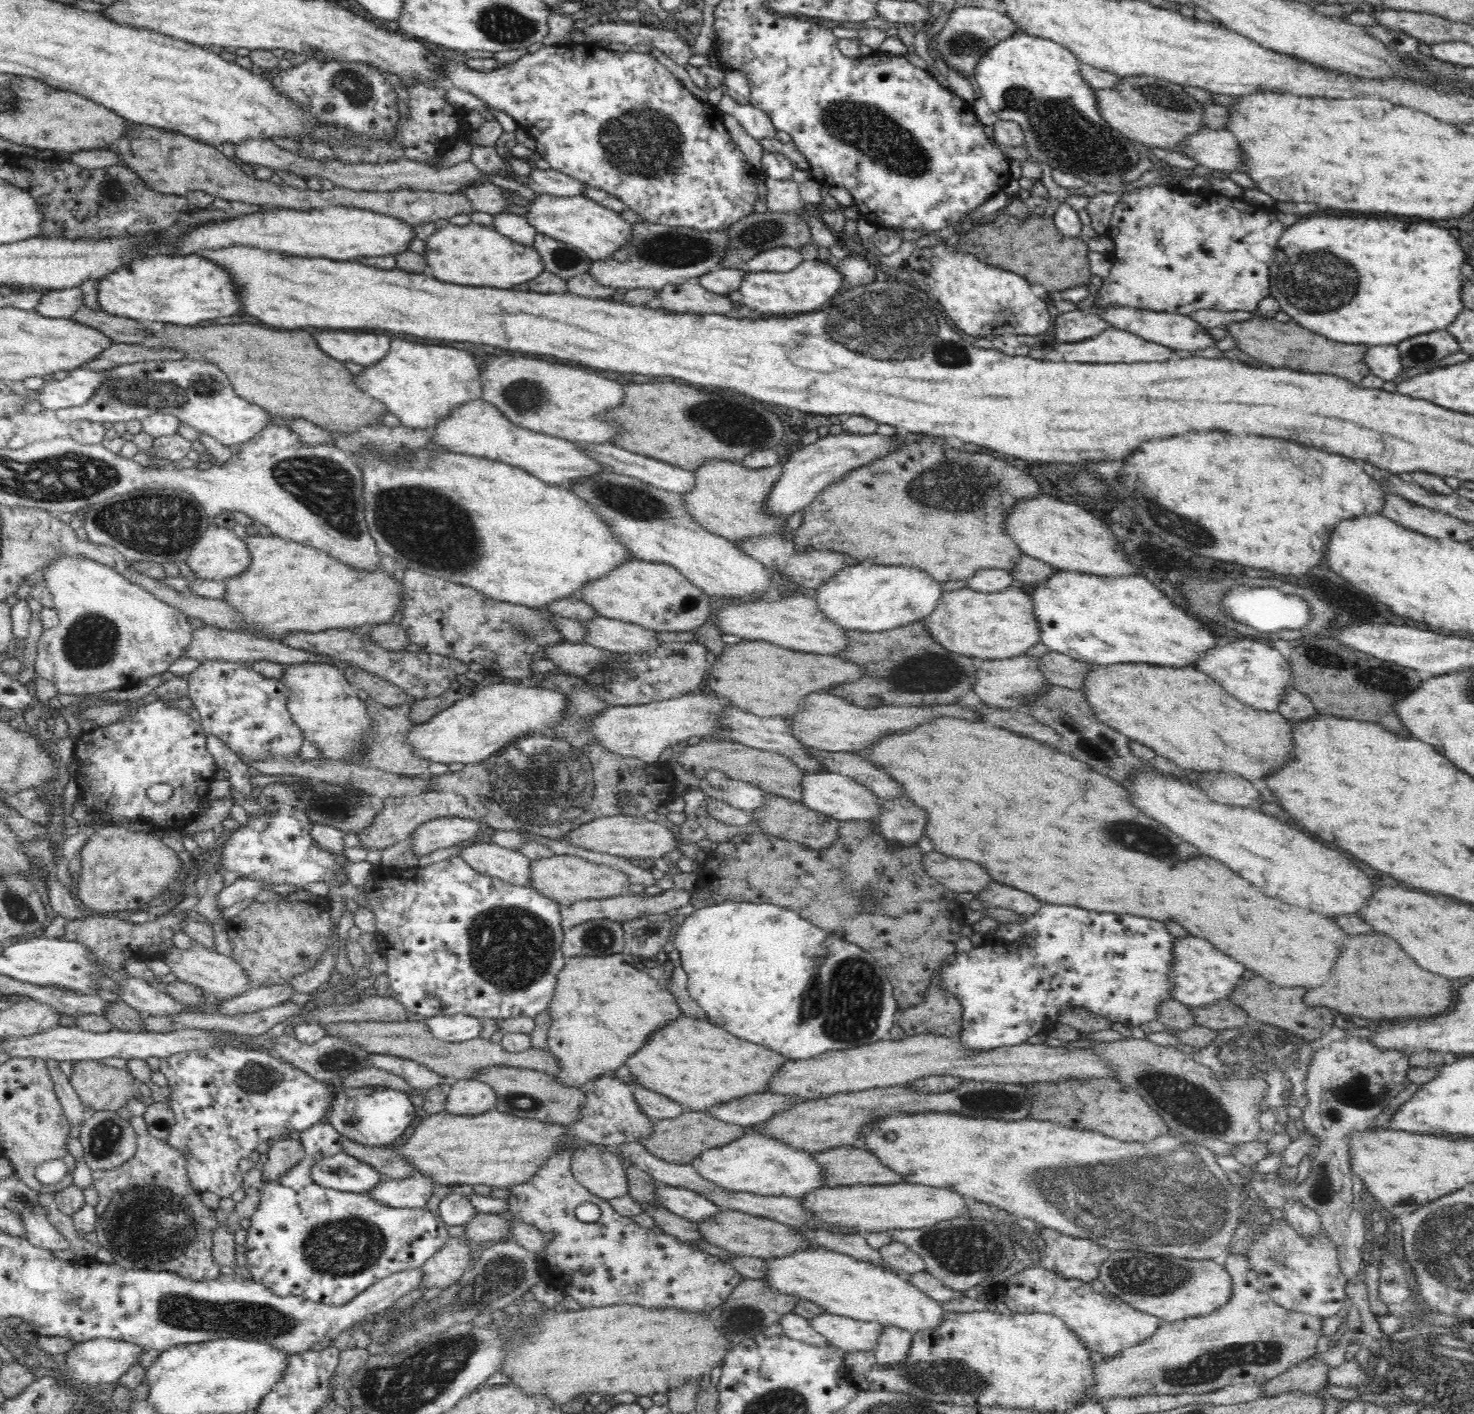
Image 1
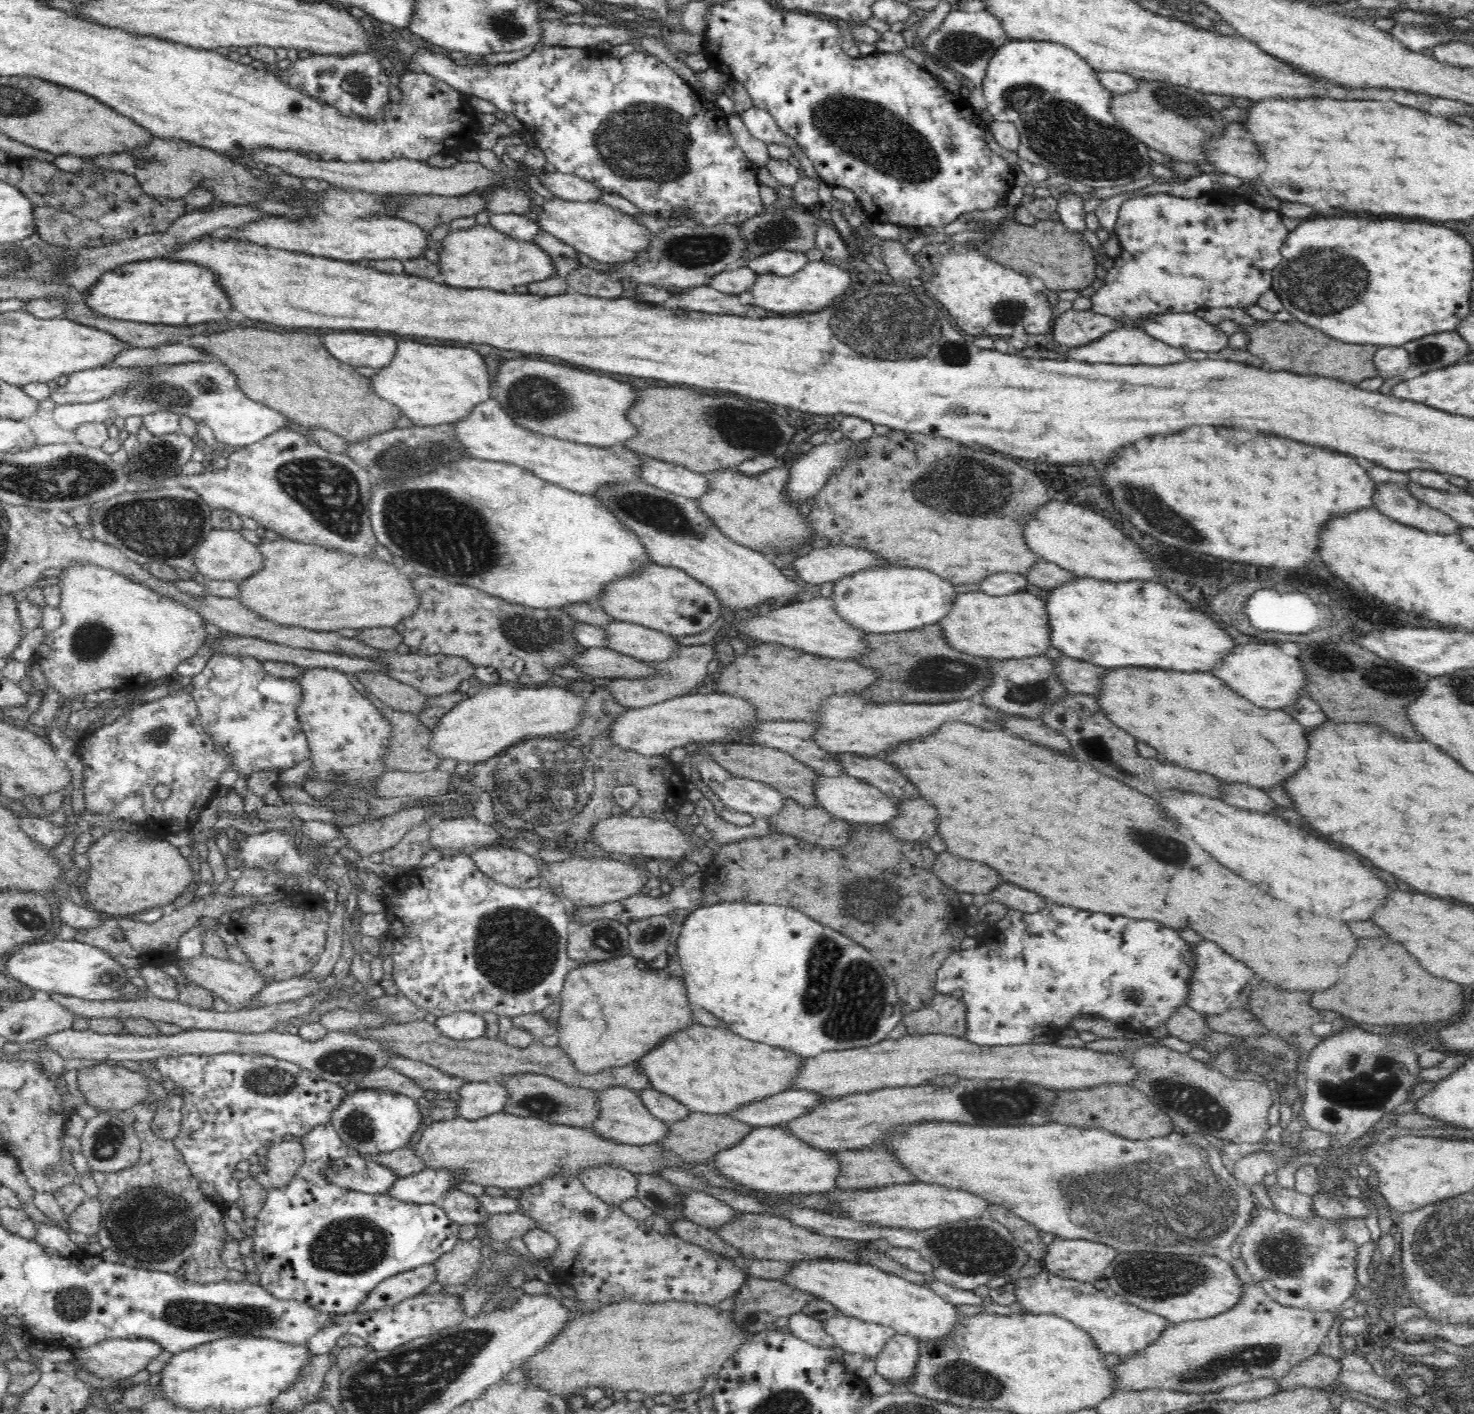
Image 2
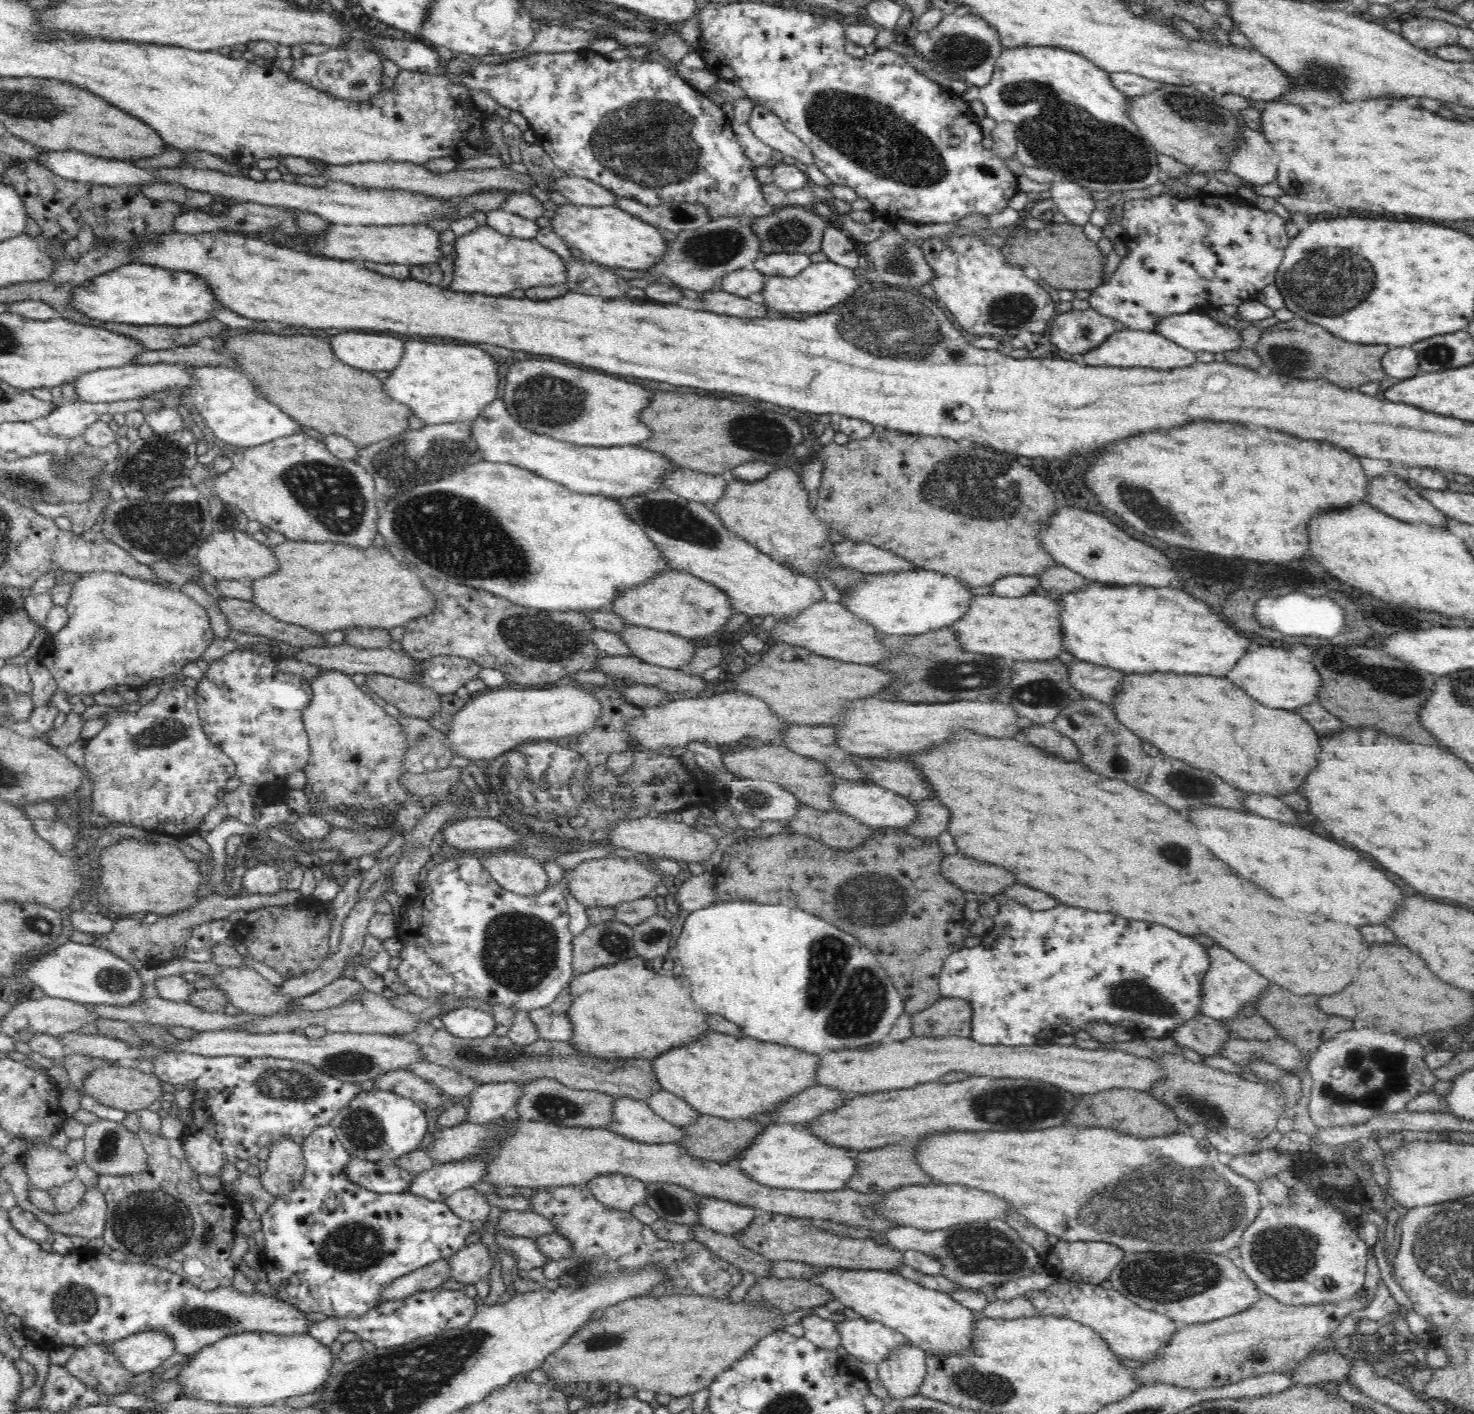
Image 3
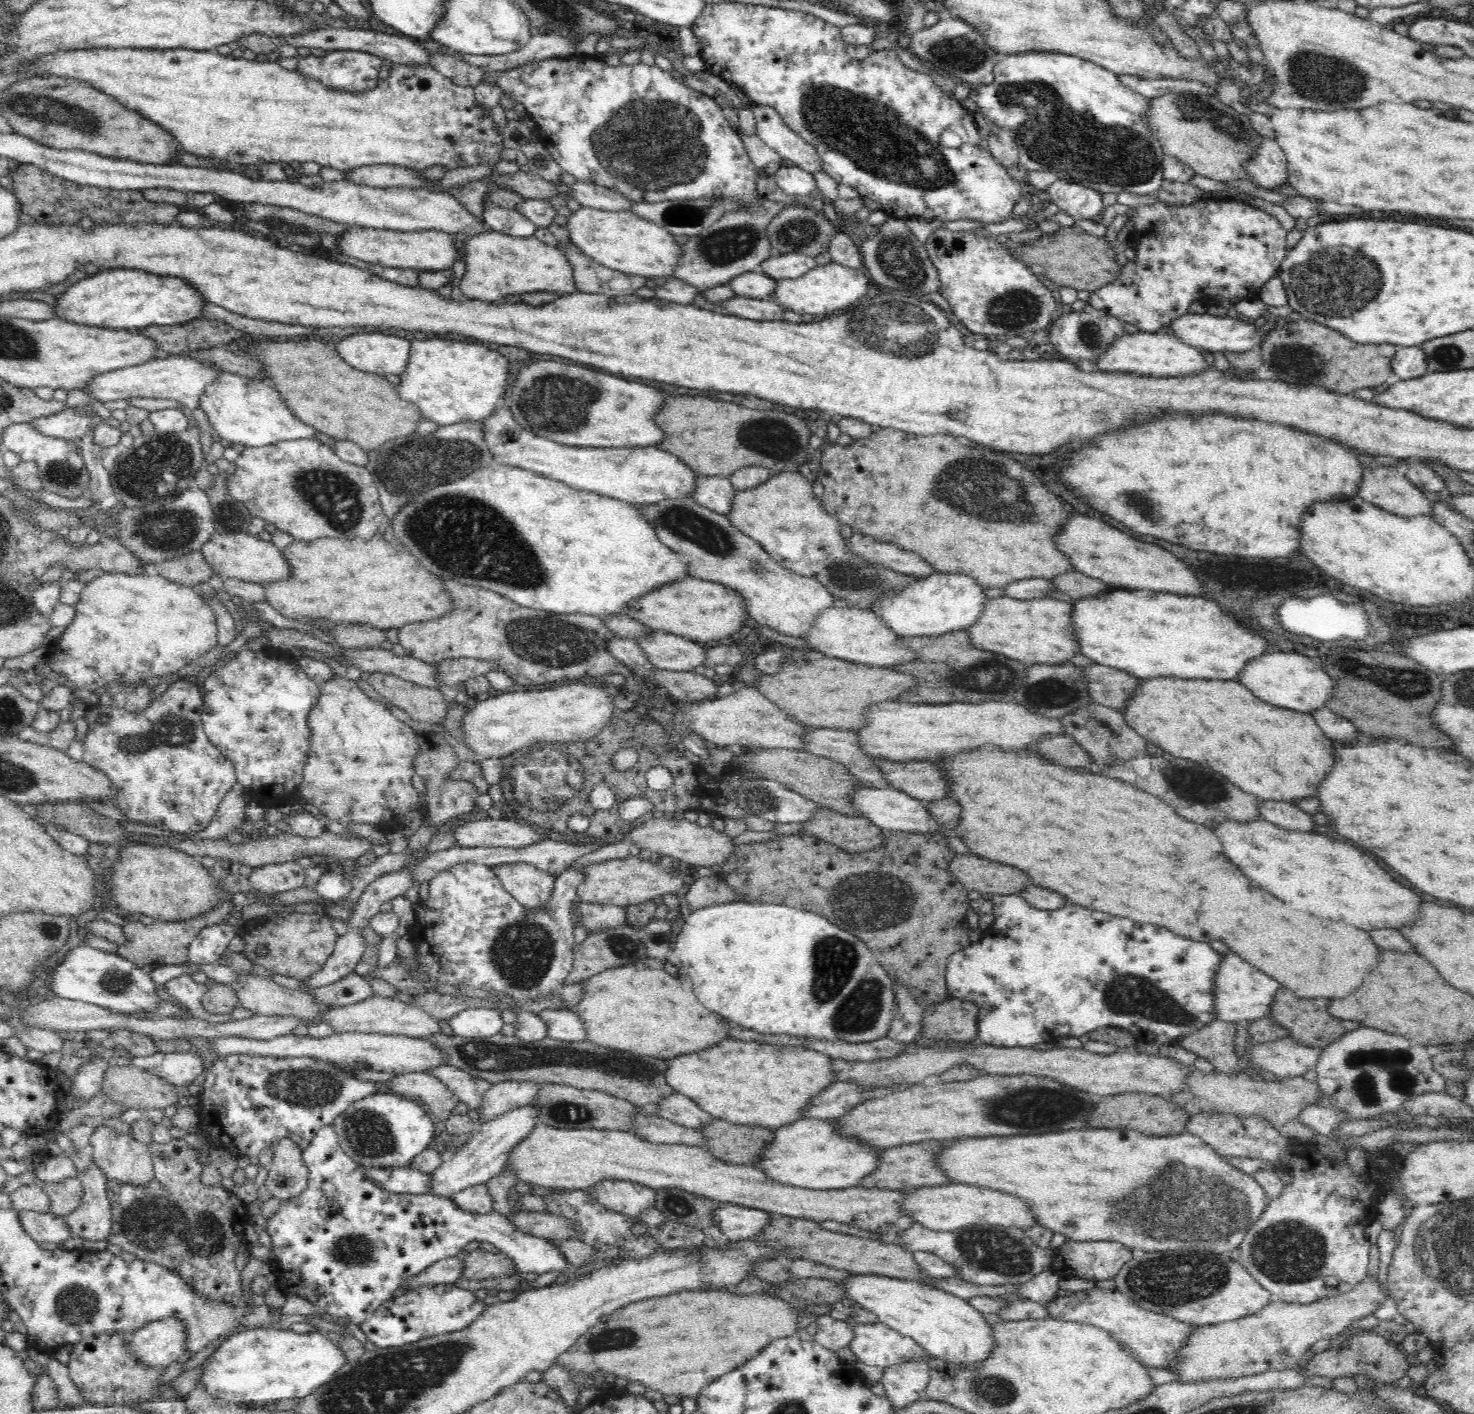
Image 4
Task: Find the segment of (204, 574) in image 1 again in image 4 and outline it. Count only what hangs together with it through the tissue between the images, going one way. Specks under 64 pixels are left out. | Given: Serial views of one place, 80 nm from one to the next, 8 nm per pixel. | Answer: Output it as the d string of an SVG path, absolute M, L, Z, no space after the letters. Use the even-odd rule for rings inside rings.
M216 532L202 546L201 551L216 572L226 577L264 583L284 582L284 580L290 580L294 574L294 569L292 569L288 557L282 553L282 549L274 546L271 541L261 540L248 533L232 536Z

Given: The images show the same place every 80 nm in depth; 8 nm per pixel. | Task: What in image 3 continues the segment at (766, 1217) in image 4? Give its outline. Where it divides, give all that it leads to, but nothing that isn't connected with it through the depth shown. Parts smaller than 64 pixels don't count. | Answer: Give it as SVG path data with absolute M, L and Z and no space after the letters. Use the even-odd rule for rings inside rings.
M700 1197L698 1202L702 1225L730 1238L738 1239L746 1228L750 1228L750 1224L754 1224L759 1214L760 1211L753 1208L716 1198Z

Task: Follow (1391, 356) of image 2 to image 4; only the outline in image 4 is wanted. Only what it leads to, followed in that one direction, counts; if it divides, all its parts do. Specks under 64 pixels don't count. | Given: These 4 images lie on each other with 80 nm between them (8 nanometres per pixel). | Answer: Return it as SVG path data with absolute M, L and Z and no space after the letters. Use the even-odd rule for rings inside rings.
M1398 346L1398 353L1392 360L1393 374L1397 380L1418 379L1428 374L1428 353L1418 346Z

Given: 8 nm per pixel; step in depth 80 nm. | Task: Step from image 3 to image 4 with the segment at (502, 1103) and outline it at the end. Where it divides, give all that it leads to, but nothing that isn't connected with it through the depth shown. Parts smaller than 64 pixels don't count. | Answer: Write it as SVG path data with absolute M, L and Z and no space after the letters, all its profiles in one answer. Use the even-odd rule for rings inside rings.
M537 1080L494 1083L486 1092L484 1106L478 1110L481 1122L516 1108L532 1105L532 1102L538 1100L541 1083Z

